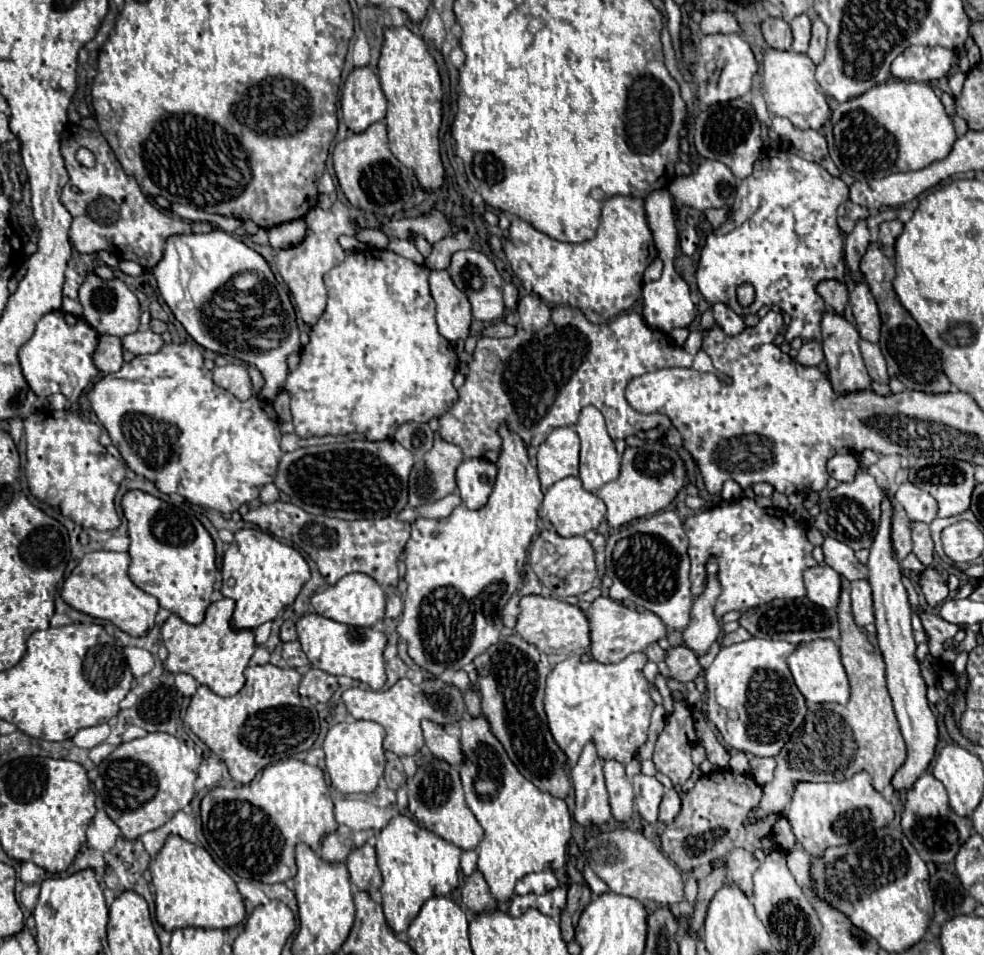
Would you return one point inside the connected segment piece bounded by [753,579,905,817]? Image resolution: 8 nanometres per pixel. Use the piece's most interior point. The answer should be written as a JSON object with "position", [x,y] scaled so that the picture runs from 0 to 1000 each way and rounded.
{"position":[837,791]}

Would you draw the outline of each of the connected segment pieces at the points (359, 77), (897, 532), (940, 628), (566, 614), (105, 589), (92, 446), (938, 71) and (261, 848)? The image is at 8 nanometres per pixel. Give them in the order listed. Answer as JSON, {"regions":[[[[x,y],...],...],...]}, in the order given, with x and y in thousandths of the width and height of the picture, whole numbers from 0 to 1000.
{"regions":[[[[363,70],[355,76],[347,97],[347,118],[355,137],[369,139],[375,131],[391,123],[393,104],[387,95],[383,76]]],[[[910,529],[910,539],[908,539],[908,573],[914,585],[920,585],[922,579],[928,575],[926,566],[926,543],[922,541],[920,533],[916,529]]],[[[936,642],[936,650],[938,650],[938,657],[944,665],[944,683],[952,683],[952,680],[958,680],[958,673],[971,667],[975,659],[975,654],[968,654],[960,648],[956,648],[952,642]]],[[[538,623],[532,625],[529,631],[529,642],[525,646],[525,657],[523,661],[538,673],[542,673],[546,680],[550,680],[556,686],[578,686],[592,682],[601,675],[601,659],[599,659],[599,648],[597,642],[590,640],[586,634],[580,634],[576,629],[568,627],[554,627],[550,623]]],[[[95,577],[88,579],[72,602],[66,606],[62,625],[64,629],[97,648],[113,650],[123,661],[131,663],[133,667],[143,667],[158,654],[158,644],[162,640],[162,629],[141,617],[129,602],[131,596],[131,579],[113,579],[113,577]]],[[[40,430],[25,439],[25,460],[27,460],[27,487],[25,497],[32,516],[48,525],[52,531],[60,533],[66,541],[72,541],[82,552],[97,552],[101,556],[115,556],[121,552],[121,539],[117,535],[117,518],[121,506],[127,502],[125,483],[109,474],[101,464],[103,449],[97,443],[86,443],[80,435],[70,430]]],[[[926,47],[905,68],[905,76],[918,85],[952,85],[964,79],[973,55],[962,49]]],[[[298,793],[271,801],[255,820],[245,824],[218,824],[204,839],[206,874],[218,895],[243,918],[259,920],[265,925],[290,925],[302,914],[300,885],[312,883],[320,893],[326,889],[330,874],[342,868],[339,843],[324,803],[312,801]]]]}

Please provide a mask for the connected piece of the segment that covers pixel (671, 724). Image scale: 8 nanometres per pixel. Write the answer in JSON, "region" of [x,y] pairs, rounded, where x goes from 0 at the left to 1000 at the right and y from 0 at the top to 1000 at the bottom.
{"region":[[[698,734],[686,736],[684,749],[678,751],[676,763],[668,774],[664,786],[666,803],[676,809],[684,822],[694,822],[704,809],[702,784],[708,778],[704,753]]]}

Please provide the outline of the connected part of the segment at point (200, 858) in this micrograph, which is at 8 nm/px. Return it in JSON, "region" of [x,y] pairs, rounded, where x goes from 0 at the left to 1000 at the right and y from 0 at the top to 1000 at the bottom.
{"region":[[[172,874],[166,889],[151,906],[158,927],[158,960],[170,975],[186,971],[233,973],[249,962],[249,948],[239,923],[216,902],[216,897],[182,874]]]}

